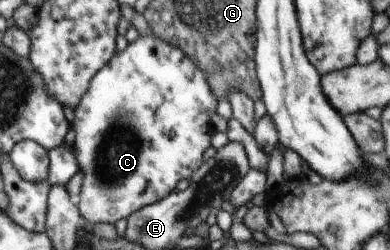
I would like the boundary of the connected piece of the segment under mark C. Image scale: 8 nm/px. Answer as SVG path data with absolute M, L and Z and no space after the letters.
M141 35L132 43L128 43L124 51L117 51L113 58L91 80L88 91L80 98L79 104L73 113L72 129L75 131L75 143L72 148L79 167L83 174L83 186L81 187L81 202L79 205L80 215L84 217L89 227L96 223L108 223L114 225L123 218L128 218L134 212L143 207L159 202L168 194L175 191L176 185L183 179L190 179L192 174L204 163L203 154L211 146L213 128L211 126L211 115L216 113L218 101L208 85L207 74L203 73L194 65L194 62L182 52L176 45L161 40L159 36Z

